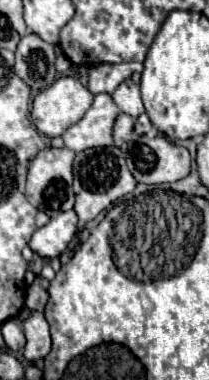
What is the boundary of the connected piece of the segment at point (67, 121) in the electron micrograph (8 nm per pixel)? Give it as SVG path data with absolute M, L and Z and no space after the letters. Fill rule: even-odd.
M61 76L35 96L31 118L41 134L55 138L83 118L91 100L93 94L75 76Z

